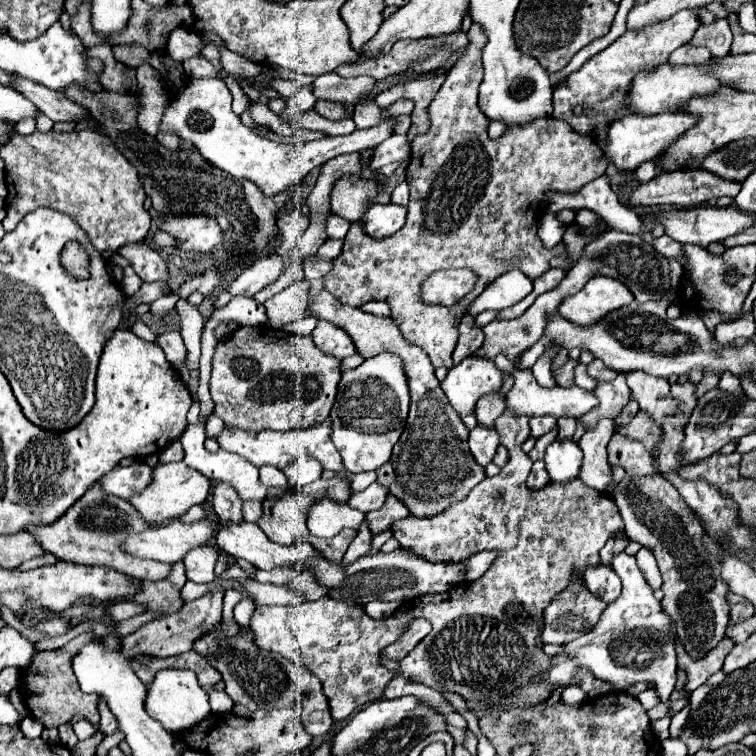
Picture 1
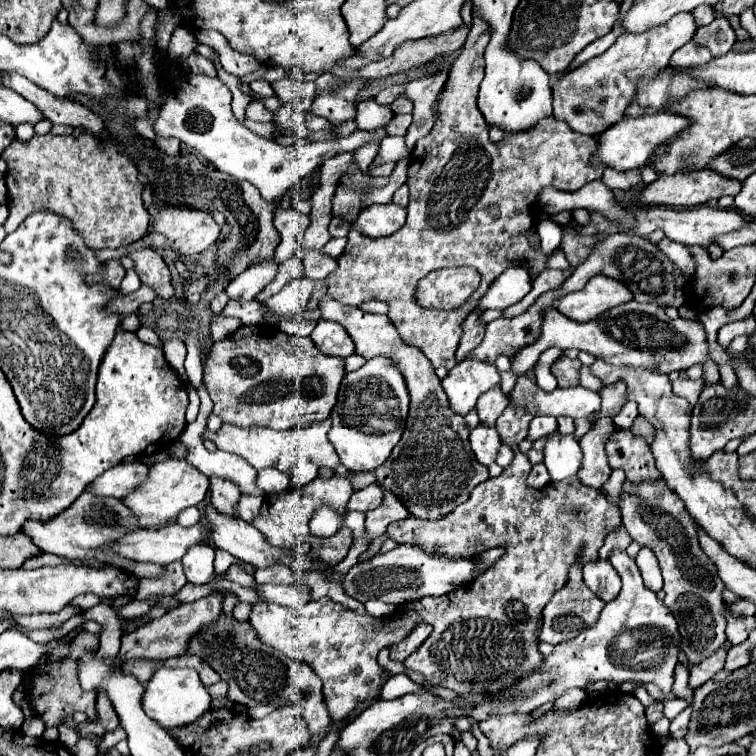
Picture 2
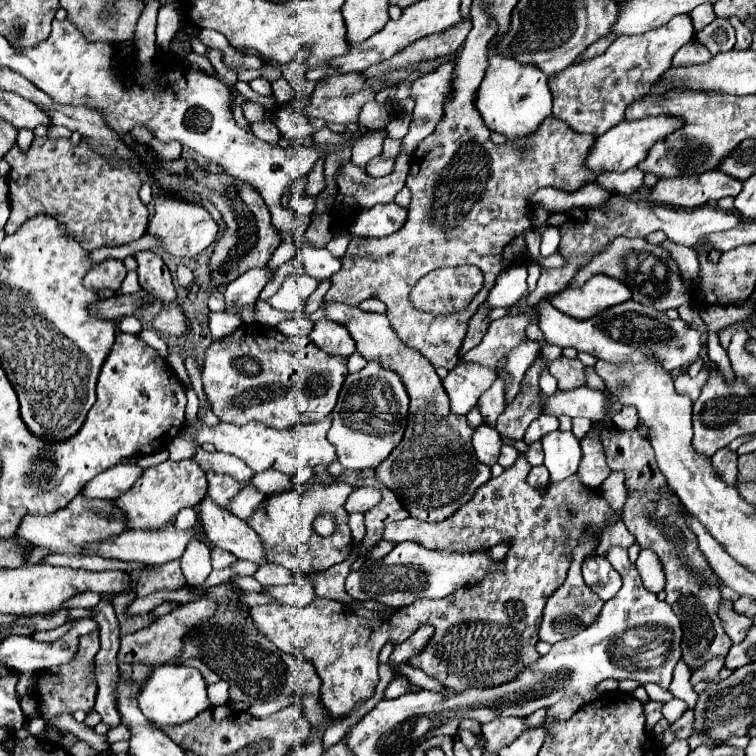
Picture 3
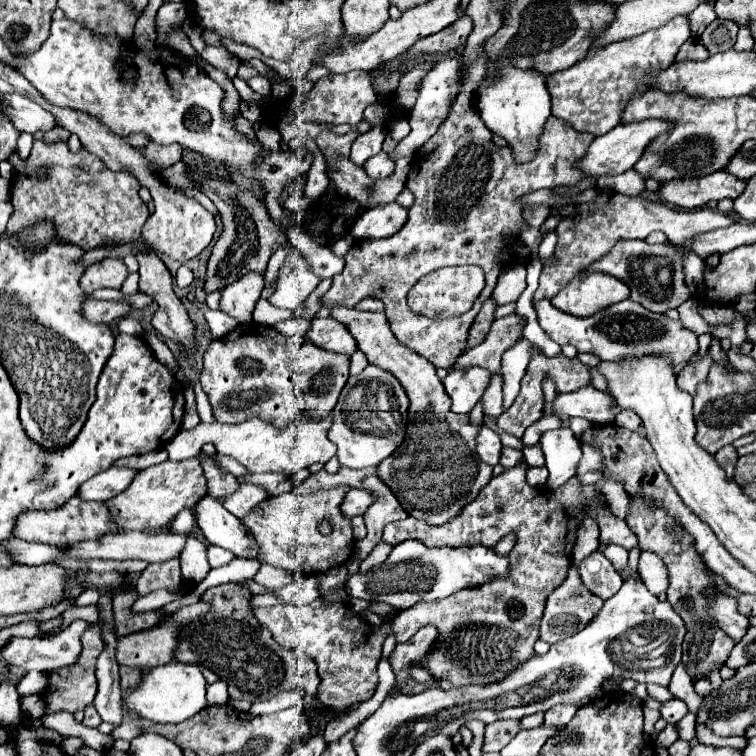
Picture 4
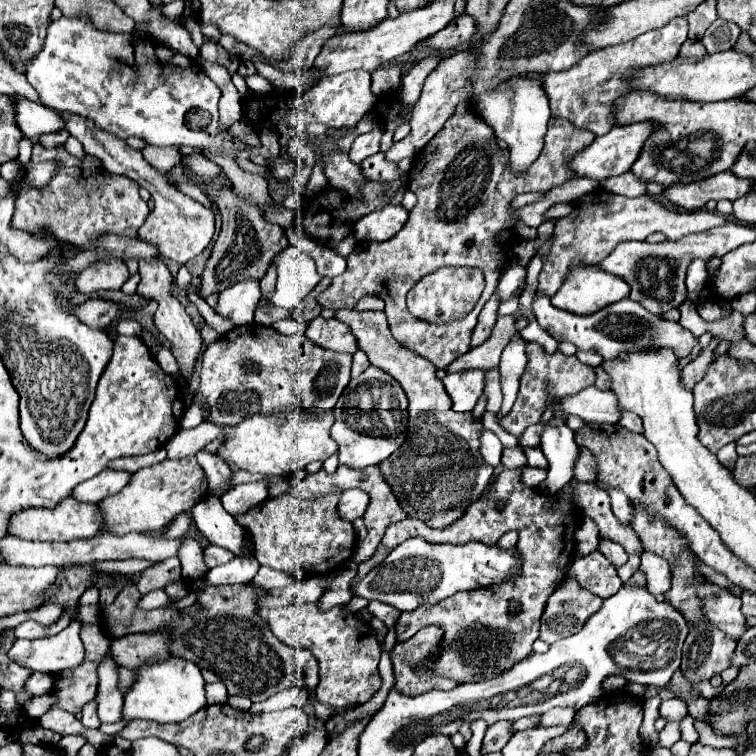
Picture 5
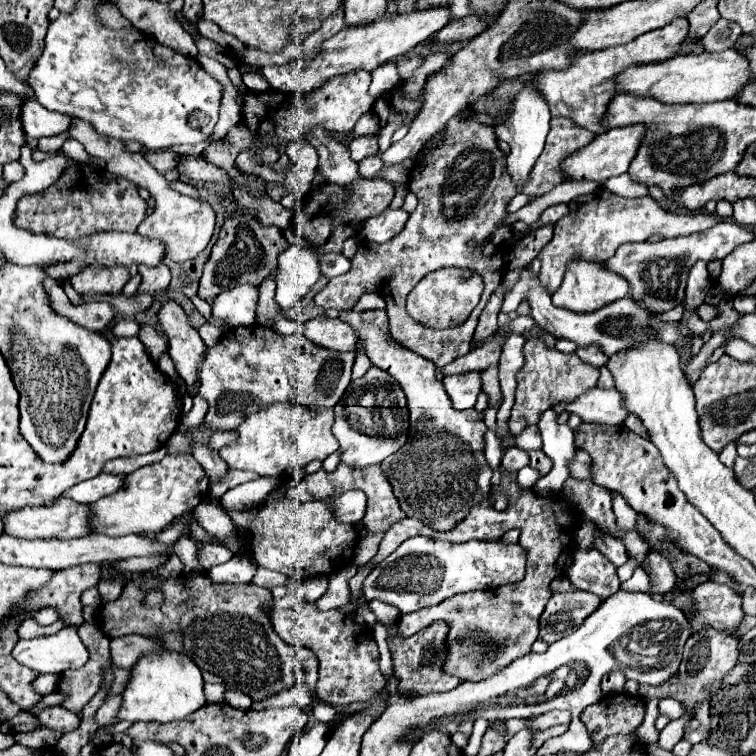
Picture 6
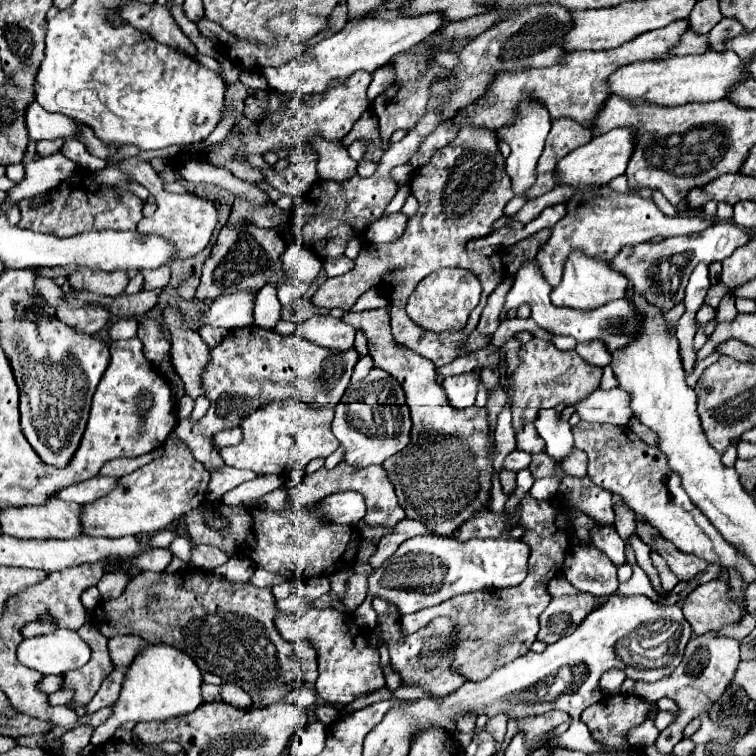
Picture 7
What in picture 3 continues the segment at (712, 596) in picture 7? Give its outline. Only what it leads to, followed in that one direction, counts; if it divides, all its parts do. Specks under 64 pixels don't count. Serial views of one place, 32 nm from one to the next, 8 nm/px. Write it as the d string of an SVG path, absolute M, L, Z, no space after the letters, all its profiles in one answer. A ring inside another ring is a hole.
M722 600L718 614L720 614L720 618L724 620L724 630L726 630L726 634L730 636L732 644L740 644L740 642L746 638L748 630L754 626L754 624L752 624L752 618L740 616L740 614L736 614L736 612L732 610L732 602Z

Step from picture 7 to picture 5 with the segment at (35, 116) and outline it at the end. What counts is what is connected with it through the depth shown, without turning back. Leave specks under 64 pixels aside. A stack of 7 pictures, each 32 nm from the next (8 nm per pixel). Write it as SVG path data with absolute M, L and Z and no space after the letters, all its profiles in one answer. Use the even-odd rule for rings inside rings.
M12 96L12 106L14 106L18 128L30 138L64 128L64 122L60 120L60 116L38 102L24 100L22 96Z

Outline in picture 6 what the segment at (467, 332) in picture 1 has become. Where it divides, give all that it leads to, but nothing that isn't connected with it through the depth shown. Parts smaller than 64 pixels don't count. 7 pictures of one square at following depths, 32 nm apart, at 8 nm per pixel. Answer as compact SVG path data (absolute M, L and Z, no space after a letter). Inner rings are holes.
M498 288L488 304L484 306L482 314L480 314L480 320L478 320L478 326L476 326L476 332L474 332L474 344L482 344L484 340L488 340L494 332L496 332L496 318L498 318L498 312L500 312L500 306L502 306L502 300L504 300L504 294L502 294L502 288Z

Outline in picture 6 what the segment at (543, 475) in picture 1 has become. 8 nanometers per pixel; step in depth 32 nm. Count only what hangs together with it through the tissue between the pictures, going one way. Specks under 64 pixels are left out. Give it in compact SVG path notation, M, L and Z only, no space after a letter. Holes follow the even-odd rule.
M524 466L524 468L520 470L520 474L518 474L518 484L520 484L522 488L530 488L530 486L534 486L540 478L542 478L540 472L536 472L536 470L530 468L530 466Z

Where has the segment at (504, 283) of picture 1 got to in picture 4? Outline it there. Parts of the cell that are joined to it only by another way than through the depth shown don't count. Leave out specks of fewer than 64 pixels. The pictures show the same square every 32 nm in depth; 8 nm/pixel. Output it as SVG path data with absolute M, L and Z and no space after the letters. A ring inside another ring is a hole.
M516 264L516 266L506 268L500 274L500 280L498 280L490 300L496 300L498 306L508 304L508 302L516 302L524 290L526 290L526 266Z

